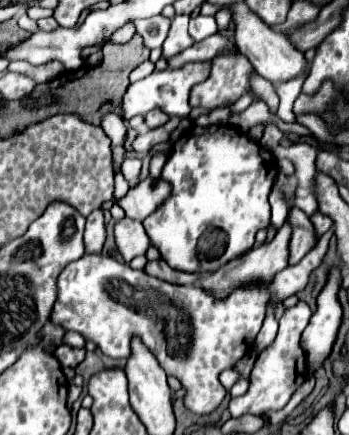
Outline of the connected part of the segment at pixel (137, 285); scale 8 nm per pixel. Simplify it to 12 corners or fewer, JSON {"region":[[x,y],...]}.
{"region":[[333,231],[266,290],[214,302],[110,256],[56,278],[50,324],[110,358],[138,334],[186,408],[254,344],[266,304],[300,292]]}

